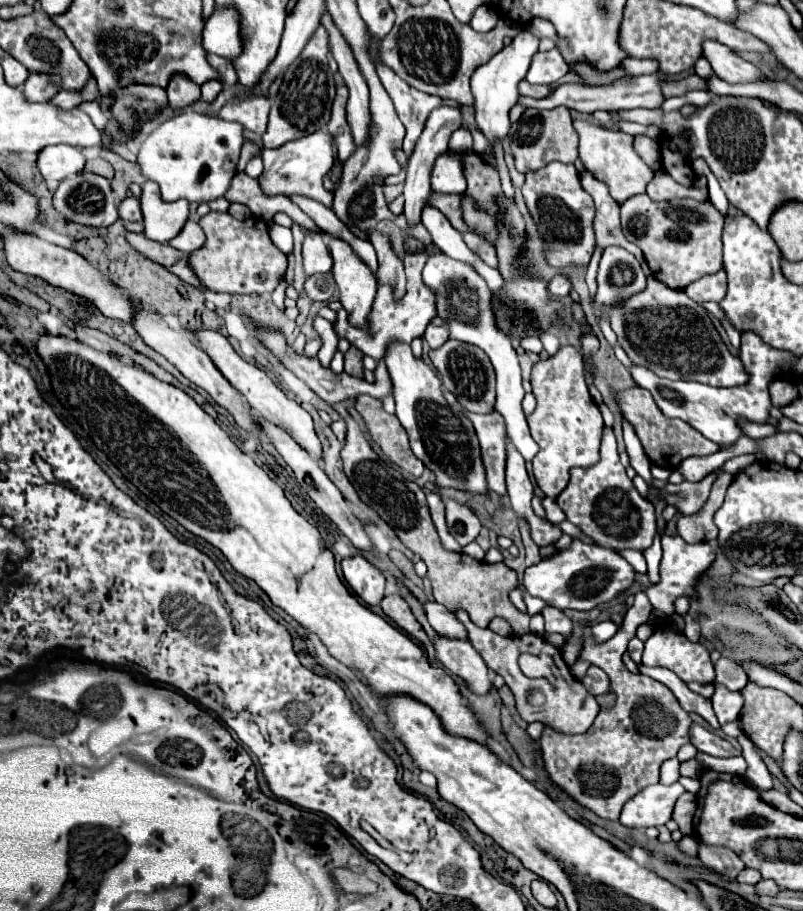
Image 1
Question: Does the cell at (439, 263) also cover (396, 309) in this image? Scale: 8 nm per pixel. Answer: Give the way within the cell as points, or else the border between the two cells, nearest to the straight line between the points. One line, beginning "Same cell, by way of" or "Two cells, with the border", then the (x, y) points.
Two cells, with the border (426, 248), (429, 252), (429, 260), (424, 266), (422, 278), (426, 286), (433, 288), (433, 291), (436, 293), (437, 315)

